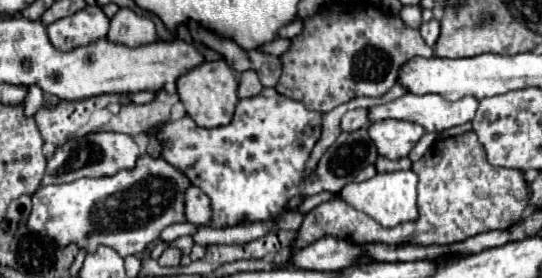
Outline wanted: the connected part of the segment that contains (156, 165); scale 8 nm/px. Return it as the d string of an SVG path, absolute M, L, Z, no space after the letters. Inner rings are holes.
M148 152L140 154L138 164L130 170L122 170L114 176L80 178L70 184L42 186L32 194L32 214L28 228L32 232L52 238L56 244L78 244L86 252L94 252L96 246L114 246L124 258L140 254L158 234L170 226L186 220L184 194L190 188L190 180L178 172L164 158L154 160Z

